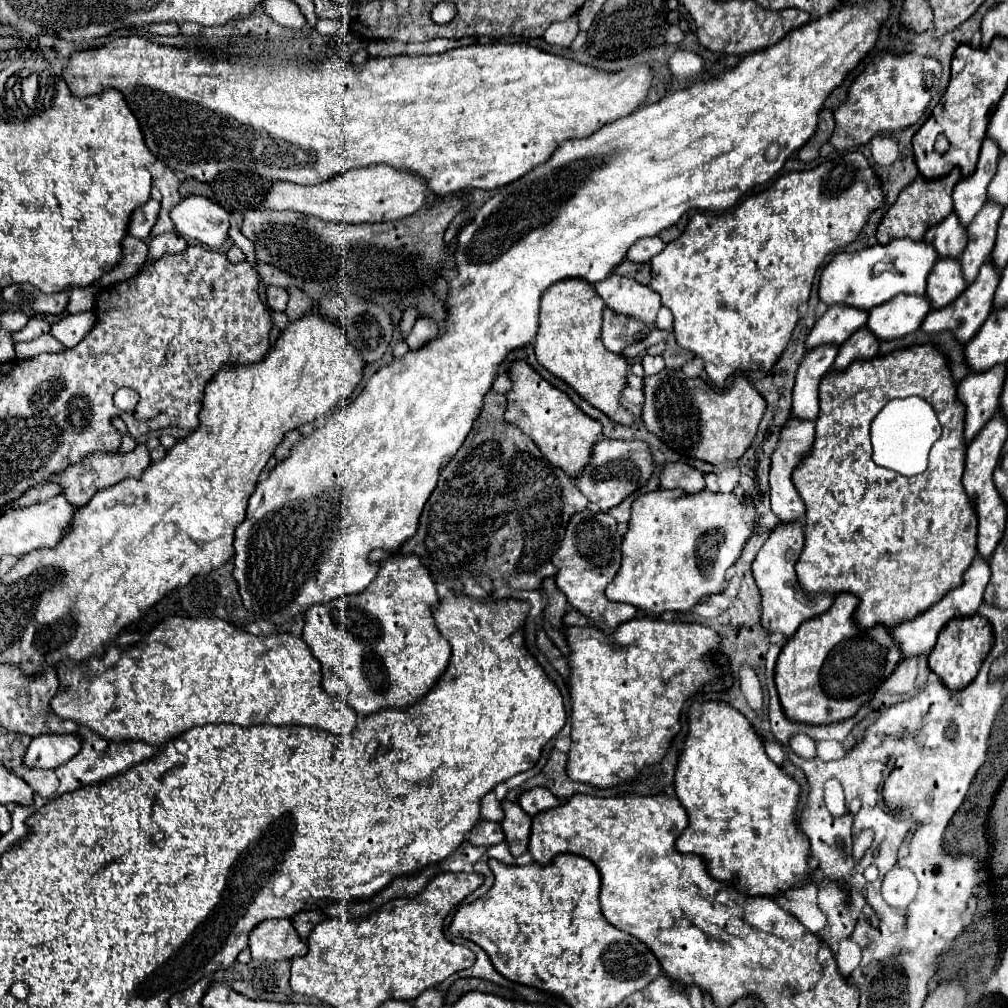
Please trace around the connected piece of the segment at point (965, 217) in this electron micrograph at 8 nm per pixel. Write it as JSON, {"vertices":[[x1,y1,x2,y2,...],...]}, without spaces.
{"vertices":[[985,138,975,172,971,176,959,180,953,190,953,210,955,210,961,226,969,226,969,222,975,218,975,214,985,206,987,186,989,186,991,178,995,176,997,160,999,160,997,144,989,138]]}

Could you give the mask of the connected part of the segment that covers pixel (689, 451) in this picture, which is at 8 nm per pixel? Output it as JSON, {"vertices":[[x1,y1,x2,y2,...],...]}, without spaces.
{"vertices":[[665,368,655,376,643,378,643,392,645,428,677,454,715,466,727,460,739,460,745,454,767,408,763,396,743,376,737,376,725,392,717,392,701,378,687,378,681,370]]}

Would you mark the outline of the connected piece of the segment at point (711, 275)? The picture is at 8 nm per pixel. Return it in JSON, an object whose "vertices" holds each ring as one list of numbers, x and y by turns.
{"vertices":[[847,152,835,160,827,160,823,164,819,164,817,168,805,170,805,172,789,172,783,174,781,178,777,178,769,188,751,194,749,198,745,198,743,202,739,202,735,208,727,210,727,212,717,212,717,214,697,214,691,218,691,222,687,224,687,228,683,230,683,234,669,242,653,260,651,260,651,288,655,292,661,294,661,304,667,306,673,314,673,332,677,338,677,344,683,350,689,350,693,354,697,354,699,358,703,358,705,362,705,372,711,378,711,382,715,386,723,386,727,376,733,374,735,370,771,370,773,364,779,360,781,352,785,350,793,328,799,320,799,306,803,302,807,302,809,294,811,294,811,286,813,286,813,276,815,270,821,266,823,258,827,254,831,254,833,250,853,242,859,234,859,230,865,226,869,214,873,210,877,210,879,206,885,204,885,192,881,186,881,178,875,174,875,170,871,168,871,164,867,162,867,158,861,152]]}

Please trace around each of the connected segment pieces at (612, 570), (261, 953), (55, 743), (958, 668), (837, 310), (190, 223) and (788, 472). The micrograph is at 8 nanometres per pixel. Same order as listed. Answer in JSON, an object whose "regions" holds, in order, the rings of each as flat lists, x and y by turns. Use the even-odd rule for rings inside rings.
{"regions":[[[581,510,573,514,565,528,561,546,551,562,559,570,555,576,555,584,559,592,567,596,567,602,573,608,577,608,593,622,599,622,599,626,603,626,605,632,613,632,617,624,637,616,637,610,631,604,621,604,621,602,617,604,607,600,605,596,607,584,615,578,621,566,621,534,617,532,617,520,607,512,597,512,595,516,591,510],[595,518,597,518,597,530,595,530]],[[267,920,255,926,255,930,251,930,249,950,251,950,251,958,255,960,291,960,293,956,307,954,307,944,297,936,289,920]],[[43,734,31,740,23,764,27,768,59,768,67,764,81,748,77,734]],[[979,616,955,618,947,624,947,628,939,632,937,644,929,654,929,670,935,672,949,690,961,690,973,682,981,664,991,652,991,646,993,646,993,630,989,622,985,622,985,618]],[[831,306,813,326,805,340,807,352,823,344,843,344,853,332,867,322,865,310,851,310,851,306]],[[205,196,183,198,173,210,171,220,181,236,199,240,209,248,221,248,229,238,231,214]],[[789,418,787,426,781,432,781,440,771,456,771,472,769,472,769,484,771,484,771,510,775,512,775,516,779,518,779,522,783,524,791,524,791,522,803,522,805,520,805,504,791,480,793,470,799,468,803,464,803,458,807,458,807,452,811,452,815,440,815,426,813,422,803,422,803,420,795,420]]]}

